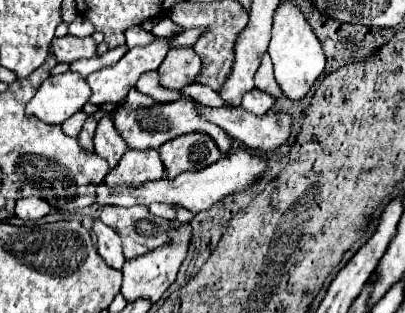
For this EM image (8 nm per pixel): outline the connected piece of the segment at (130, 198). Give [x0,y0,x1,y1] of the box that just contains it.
[96,150,266,214]

